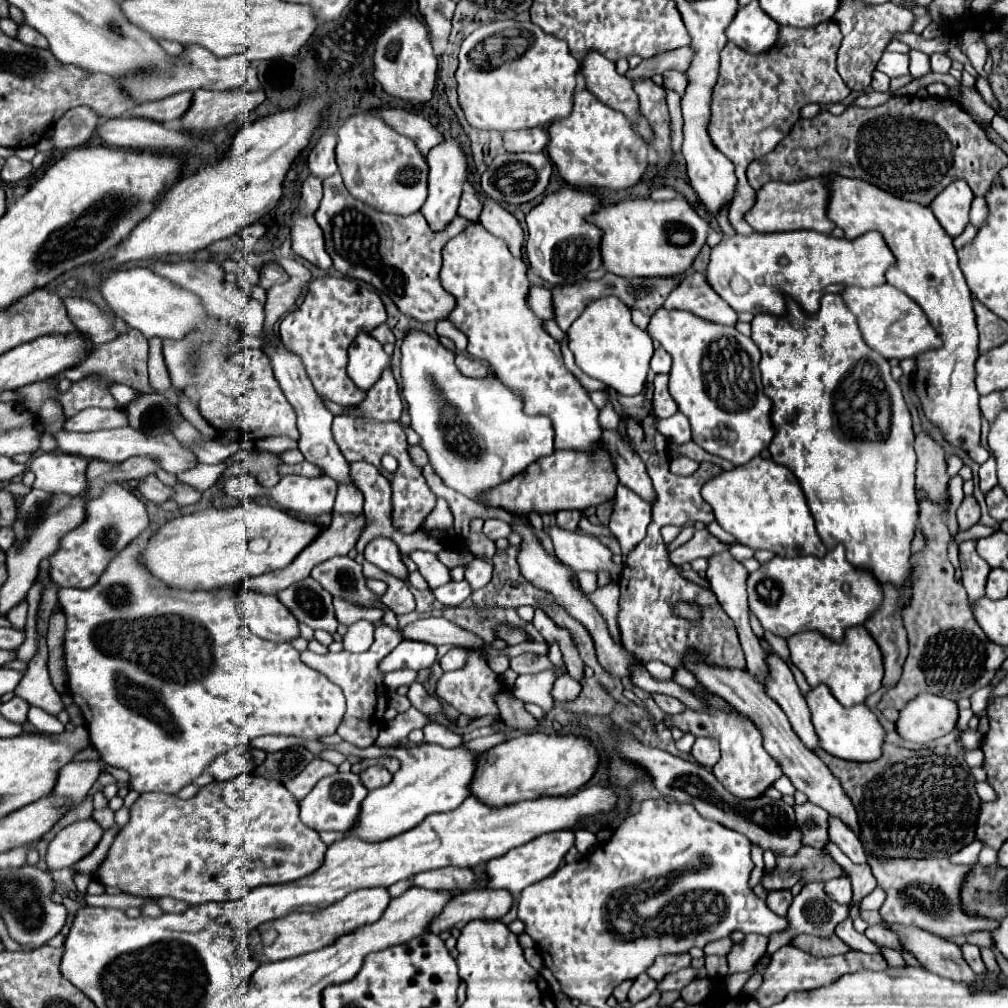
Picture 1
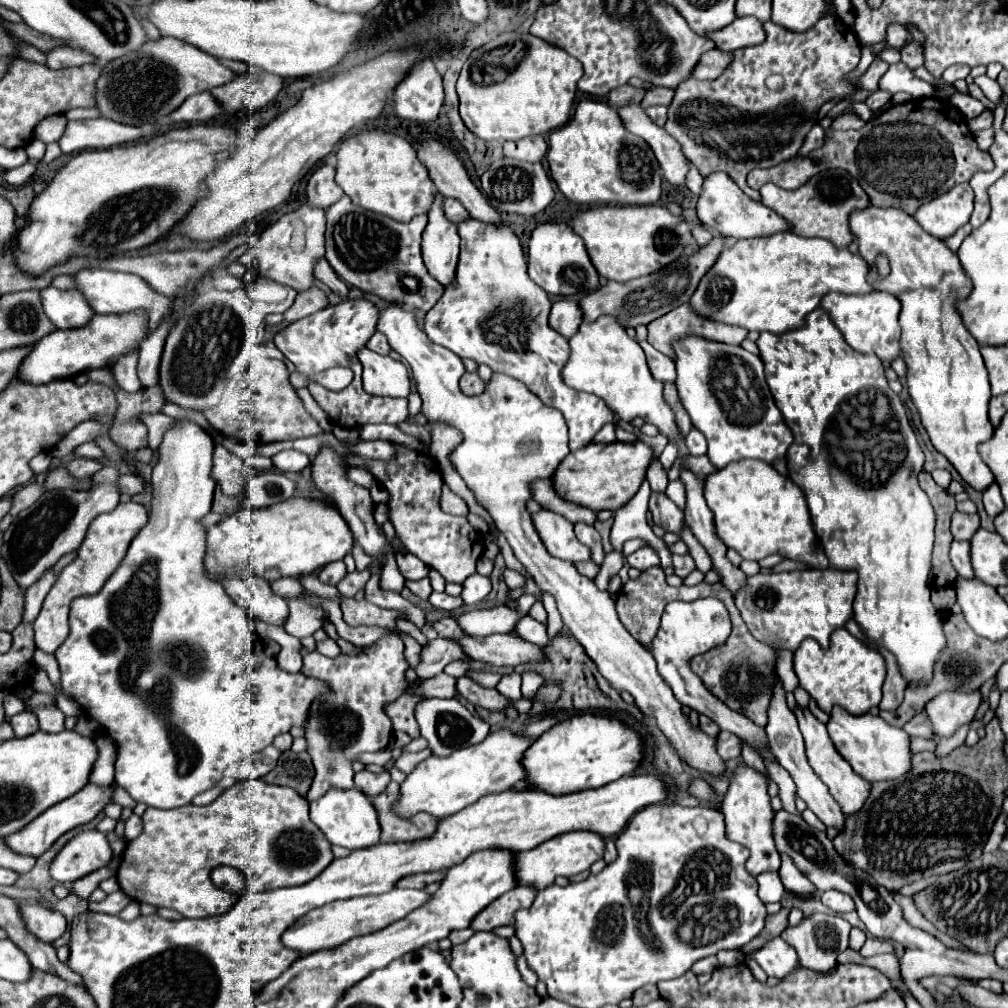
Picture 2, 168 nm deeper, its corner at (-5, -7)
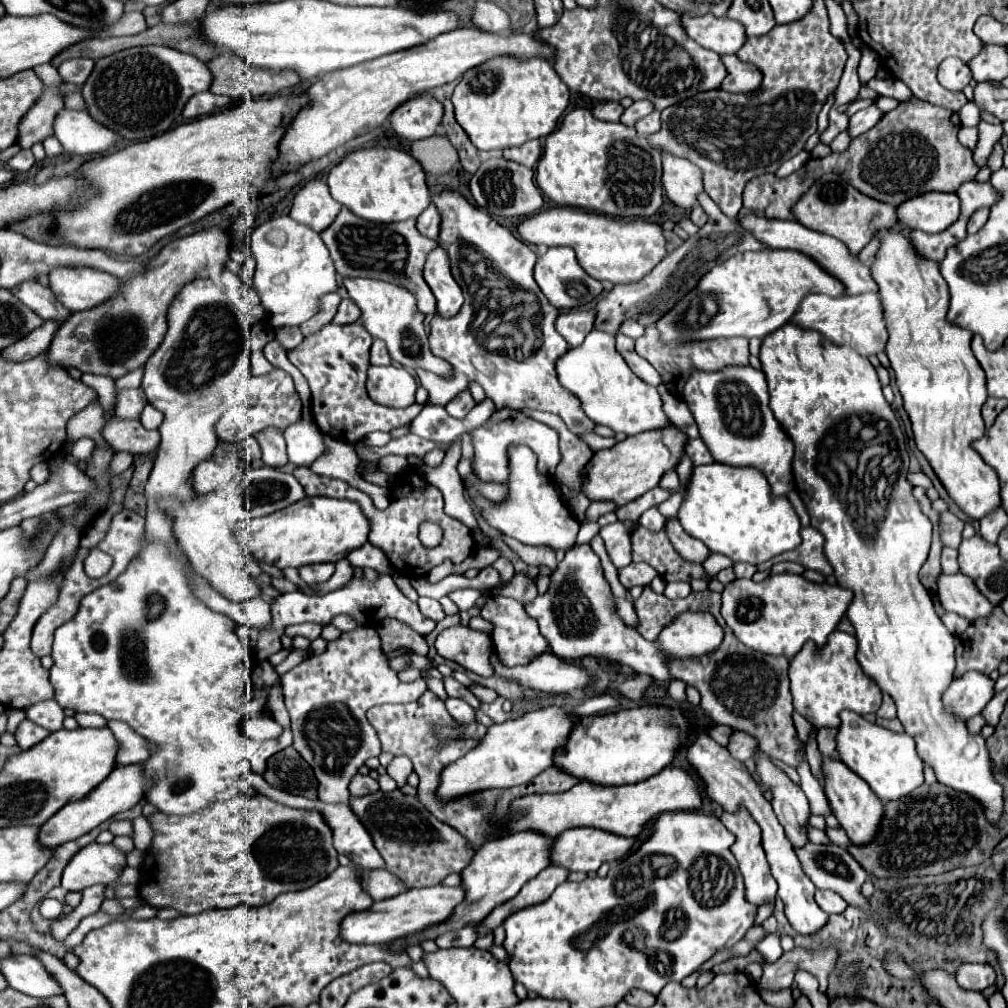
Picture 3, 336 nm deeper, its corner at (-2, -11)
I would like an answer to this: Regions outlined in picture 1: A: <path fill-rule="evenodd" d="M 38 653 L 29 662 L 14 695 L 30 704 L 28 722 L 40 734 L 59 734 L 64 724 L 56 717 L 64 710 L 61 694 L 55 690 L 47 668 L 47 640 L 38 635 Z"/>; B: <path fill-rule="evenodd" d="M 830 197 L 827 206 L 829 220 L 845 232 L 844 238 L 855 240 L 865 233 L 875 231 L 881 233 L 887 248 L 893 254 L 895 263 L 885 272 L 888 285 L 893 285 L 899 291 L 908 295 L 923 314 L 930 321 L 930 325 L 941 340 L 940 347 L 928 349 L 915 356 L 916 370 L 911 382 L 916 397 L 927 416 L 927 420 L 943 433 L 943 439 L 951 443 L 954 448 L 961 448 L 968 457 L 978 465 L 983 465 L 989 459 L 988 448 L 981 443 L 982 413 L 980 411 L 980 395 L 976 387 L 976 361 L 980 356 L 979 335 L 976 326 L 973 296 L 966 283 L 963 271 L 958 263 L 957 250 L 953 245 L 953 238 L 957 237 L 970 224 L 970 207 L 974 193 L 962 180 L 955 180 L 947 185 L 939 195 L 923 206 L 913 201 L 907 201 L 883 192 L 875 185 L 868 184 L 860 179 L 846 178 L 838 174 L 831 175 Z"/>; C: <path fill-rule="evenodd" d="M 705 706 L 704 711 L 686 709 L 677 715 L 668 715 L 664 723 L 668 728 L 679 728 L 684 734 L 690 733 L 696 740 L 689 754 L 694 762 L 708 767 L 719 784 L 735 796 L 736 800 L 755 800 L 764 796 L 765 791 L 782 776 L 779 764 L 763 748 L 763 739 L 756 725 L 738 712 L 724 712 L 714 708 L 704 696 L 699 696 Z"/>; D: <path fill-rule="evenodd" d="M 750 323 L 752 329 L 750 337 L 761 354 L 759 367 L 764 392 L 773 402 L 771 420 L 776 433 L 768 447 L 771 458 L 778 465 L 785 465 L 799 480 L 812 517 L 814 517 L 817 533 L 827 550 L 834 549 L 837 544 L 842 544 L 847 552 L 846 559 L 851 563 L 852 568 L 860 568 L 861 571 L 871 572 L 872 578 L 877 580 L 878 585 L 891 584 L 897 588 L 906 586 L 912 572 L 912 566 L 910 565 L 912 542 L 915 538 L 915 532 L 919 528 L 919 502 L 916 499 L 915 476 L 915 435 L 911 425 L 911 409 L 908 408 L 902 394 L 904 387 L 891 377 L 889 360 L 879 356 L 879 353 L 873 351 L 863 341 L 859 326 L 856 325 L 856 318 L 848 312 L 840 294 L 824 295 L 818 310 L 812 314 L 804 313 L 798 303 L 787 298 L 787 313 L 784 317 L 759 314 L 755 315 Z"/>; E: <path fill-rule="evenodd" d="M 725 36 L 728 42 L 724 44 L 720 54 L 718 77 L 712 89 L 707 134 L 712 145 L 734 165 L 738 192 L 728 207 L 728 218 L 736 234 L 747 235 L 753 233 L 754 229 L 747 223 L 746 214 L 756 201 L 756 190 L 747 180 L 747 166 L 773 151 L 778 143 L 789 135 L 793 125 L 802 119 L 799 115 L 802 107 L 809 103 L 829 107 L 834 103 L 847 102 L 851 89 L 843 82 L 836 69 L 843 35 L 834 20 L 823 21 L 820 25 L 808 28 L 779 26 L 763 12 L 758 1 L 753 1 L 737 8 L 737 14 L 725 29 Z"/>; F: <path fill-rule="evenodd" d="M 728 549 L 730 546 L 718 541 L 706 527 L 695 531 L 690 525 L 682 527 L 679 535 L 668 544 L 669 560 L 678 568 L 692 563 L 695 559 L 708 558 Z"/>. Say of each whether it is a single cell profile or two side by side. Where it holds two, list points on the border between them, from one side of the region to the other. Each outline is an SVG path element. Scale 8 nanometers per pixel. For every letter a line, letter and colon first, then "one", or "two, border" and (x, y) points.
A: two, border (30, 706), (39, 706), (55, 716)
B: two, border (925, 207), (931, 211), (943, 230), (952, 238)
C: two, border (695, 737), (700, 735), (710, 736), (719, 744), (719, 758), (710, 768)
D: one
E: two, border (779, 26), (775, 43), (763, 52), (749, 52), (731, 40), (728, 41)
F: two, border (694, 530), (693, 534), (683, 544), (670, 552)

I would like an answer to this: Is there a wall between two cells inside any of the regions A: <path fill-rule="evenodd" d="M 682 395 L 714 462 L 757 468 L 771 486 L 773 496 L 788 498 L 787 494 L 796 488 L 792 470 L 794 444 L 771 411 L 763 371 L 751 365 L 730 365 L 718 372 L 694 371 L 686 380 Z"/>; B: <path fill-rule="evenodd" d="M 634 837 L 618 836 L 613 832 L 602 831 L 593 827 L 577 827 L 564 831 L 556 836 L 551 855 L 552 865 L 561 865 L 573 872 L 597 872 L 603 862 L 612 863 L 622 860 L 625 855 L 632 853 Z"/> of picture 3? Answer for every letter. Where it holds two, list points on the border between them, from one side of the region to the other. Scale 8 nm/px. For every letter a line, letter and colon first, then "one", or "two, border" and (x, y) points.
A: one
B: one

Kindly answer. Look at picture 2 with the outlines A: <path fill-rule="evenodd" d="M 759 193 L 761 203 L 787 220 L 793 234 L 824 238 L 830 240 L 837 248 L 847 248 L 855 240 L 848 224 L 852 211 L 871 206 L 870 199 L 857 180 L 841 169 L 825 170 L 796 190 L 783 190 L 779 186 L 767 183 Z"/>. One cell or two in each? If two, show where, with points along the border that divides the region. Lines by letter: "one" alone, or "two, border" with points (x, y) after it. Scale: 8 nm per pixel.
A: one

